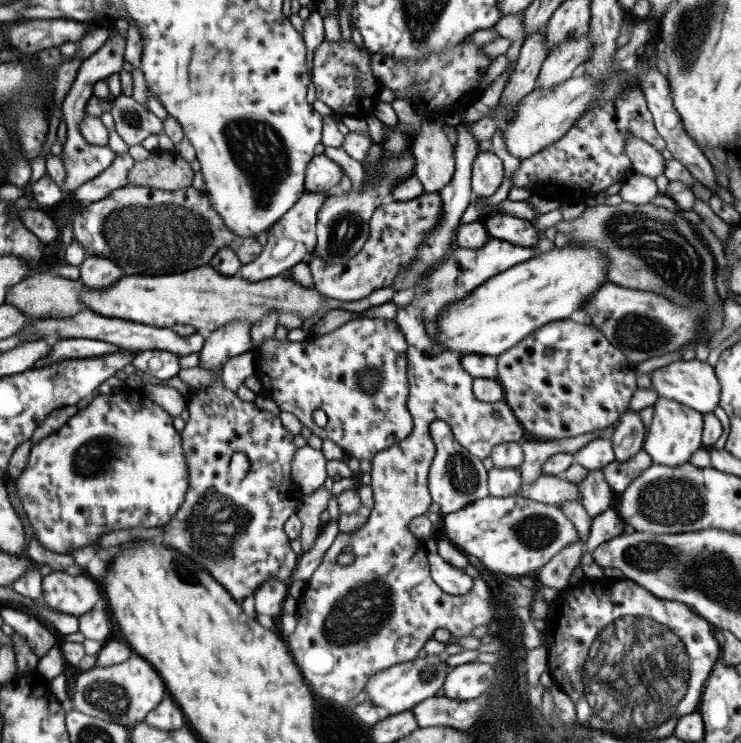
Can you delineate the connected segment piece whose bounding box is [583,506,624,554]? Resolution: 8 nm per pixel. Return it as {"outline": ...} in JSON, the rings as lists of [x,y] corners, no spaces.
{"outline":[[[610,506],[601,515],[592,518],[589,534],[583,542],[583,553],[591,553],[603,542],[621,534],[623,529],[621,518],[616,514],[615,508]]]}

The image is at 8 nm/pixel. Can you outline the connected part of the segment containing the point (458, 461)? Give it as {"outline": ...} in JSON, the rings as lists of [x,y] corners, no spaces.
{"outline":[[[433,421],[429,425],[429,434],[435,446],[435,452],[427,472],[427,489],[431,501],[439,507],[440,514],[443,516],[457,511],[465,504],[488,496],[486,471],[481,459],[453,440],[449,425],[445,421]]]}

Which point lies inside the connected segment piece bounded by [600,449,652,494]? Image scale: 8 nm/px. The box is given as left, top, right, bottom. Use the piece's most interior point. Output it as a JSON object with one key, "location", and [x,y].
{"location":[618,475]}

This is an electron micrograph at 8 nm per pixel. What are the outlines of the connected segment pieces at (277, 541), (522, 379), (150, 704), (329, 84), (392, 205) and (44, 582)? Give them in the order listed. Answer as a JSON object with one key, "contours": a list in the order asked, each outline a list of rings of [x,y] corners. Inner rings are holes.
{"contours":[[[[219,365],[207,371],[215,379],[204,387],[194,388],[186,397],[188,414],[180,439],[189,488],[177,513],[161,528],[161,544],[189,556],[221,584],[235,602],[241,604],[246,596],[253,596],[253,591],[269,577],[281,579],[285,584],[291,581],[299,556],[291,551],[283,525],[291,514],[296,513],[305,496],[290,473],[291,458],[296,449],[292,443],[293,433],[283,427],[279,417],[259,409],[253,401],[241,400],[234,390],[225,387],[221,381]],[[235,452],[245,454],[248,460],[247,475],[238,482],[232,481],[228,473],[229,458]]],[[[570,319],[547,322],[509,350],[498,354],[495,360],[495,380],[503,389],[503,402],[511,409],[521,428],[538,440],[569,438],[607,428],[616,423],[628,408],[636,389],[634,364],[593,324],[579,324]]],[[[133,655],[116,665],[93,666],[86,671],[80,670],[73,682],[70,702],[72,709],[81,714],[127,727],[137,721],[143,721],[144,716],[161,702],[163,694],[165,688],[156,670],[145,662],[145,659]]],[[[341,37],[334,42],[323,39],[312,53],[310,81],[315,87],[315,98],[329,106],[333,115],[338,117],[347,115],[357,120],[373,117],[373,108],[379,101],[379,88],[382,86],[372,74],[371,53]]],[[[421,193],[406,201],[381,202],[368,220],[368,234],[362,247],[343,264],[328,263],[309,251],[305,262],[309,268],[314,289],[325,298],[335,300],[359,300],[372,290],[390,287],[399,271],[409,268],[409,261],[417,251],[417,245],[429,237],[433,227],[441,221],[441,198],[438,193]]],[[[52,571],[41,579],[41,600],[59,613],[78,618],[93,608],[99,592],[97,586],[83,576]]]]}

